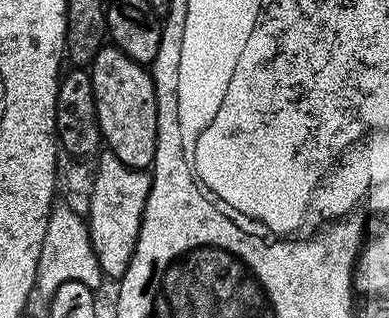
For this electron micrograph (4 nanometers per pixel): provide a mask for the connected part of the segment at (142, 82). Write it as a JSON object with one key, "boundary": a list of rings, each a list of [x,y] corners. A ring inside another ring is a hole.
{"boundary":[[[104,45],[90,64],[90,74],[92,76],[92,84],[94,85],[94,97],[96,98],[96,112],[98,113],[98,121],[100,122],[100,134],[103,142],[106,144],[107,150],[112,151],[118,157],[118,161],[122,161],[128,167],[137,169],[151,168],[154,157],[156,156],[156,130],[158,129],[158,105],[156,104],[156,83],[152,80],[152,72],[145,64],[135,63],[129,55],[122,53],[120,48],[115,45]]]}

